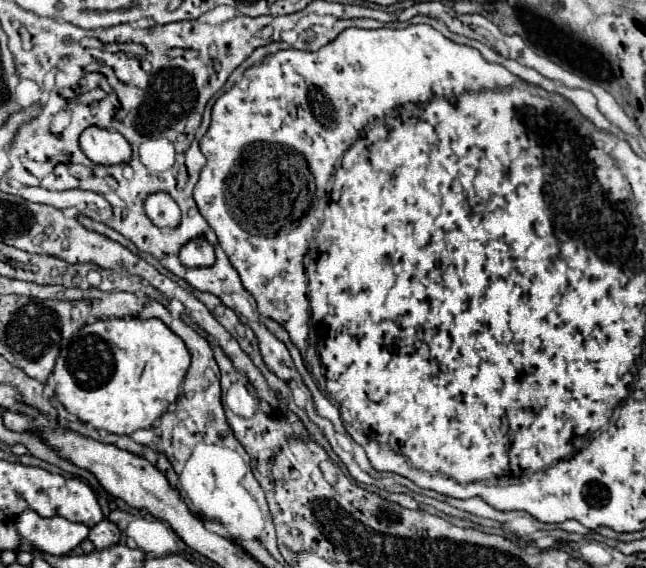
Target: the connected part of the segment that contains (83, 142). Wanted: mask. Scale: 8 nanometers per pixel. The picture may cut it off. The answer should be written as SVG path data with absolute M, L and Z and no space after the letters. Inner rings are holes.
M90 126L80 134L80 148L94 164L102 166L128 164L132 158L132 148L120 132L98 126Z

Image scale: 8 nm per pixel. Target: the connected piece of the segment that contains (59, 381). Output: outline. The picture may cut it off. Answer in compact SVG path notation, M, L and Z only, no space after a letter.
M108 318L96 320L94 324L86 324L68 342L68 346L60 350L52 376L56 382L58 402L80 422L92 424L96 430L104 428L110 434L130 436L140 428L152 428L154 420L158 420L168 410L168 404L176 402L188 366L190 352L186 344L162 320Z

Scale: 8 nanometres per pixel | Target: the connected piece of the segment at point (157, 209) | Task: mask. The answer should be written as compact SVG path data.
M156 192L146 200L146 214L158 228L176 228L180 224L178 204L164 192Z

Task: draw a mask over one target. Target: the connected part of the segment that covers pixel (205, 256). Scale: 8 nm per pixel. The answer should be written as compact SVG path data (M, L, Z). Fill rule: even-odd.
M190 240L180 250L180 262L186 268L208 268L214 264L214 250L206 240Z

